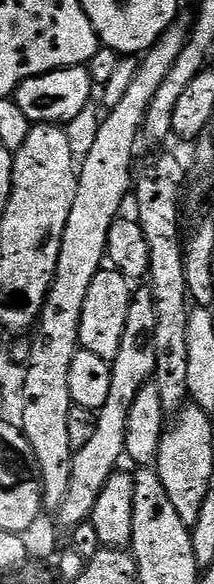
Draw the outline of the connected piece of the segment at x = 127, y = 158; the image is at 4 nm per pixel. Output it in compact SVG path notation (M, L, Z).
M177 20L163 35L156 40L155 45L139 58L134 75L134 83L121 101L107 110L104 122L96 129L92 137L92 146L88 149L84 161L79 162L76 190L74 191L74 207L70 207L70 215L66 218L66 231L62 231L62 251L58 251L58 267L52 280L52 286L44 300L40 319L31 334L30 348L26 358L28 370L24 373L24 421L22 428L24 437L30 443L34 455L40 464L40 482L44 492L44 509L58 511L62 507L62 499L66 499L66 490L70 487L70 471L72 470L72 455L70 447L69 416L73 404L70 399L70 363L74 363L76 350L80 348L80 324L82 323L82 307L86 303L86 295L90 291L90 283L94 283L94 275L105 268L108 255L108 236L110 227L121 216L120 204L129 200L134 189L134 169L132 160L136 157L136 140L139 142L144 127L144 116L154 103L154 95L158 87L162 87L162 79L170 75L170 67L182 55L182 47L186 47L190 32L189 22Z

